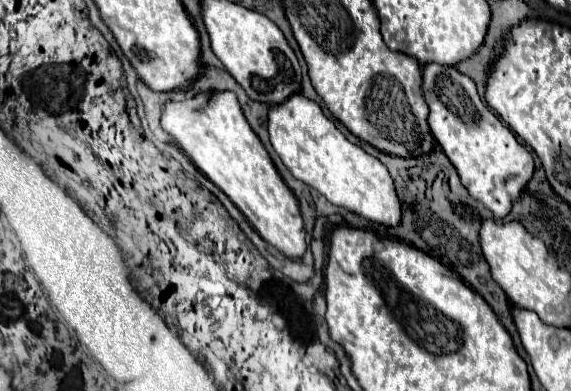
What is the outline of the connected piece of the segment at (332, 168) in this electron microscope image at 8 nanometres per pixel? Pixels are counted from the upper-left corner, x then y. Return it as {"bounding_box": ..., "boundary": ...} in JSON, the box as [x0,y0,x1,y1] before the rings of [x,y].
{"bounding_box":[267,93,401,227],"boundary":[[[301,93],[291,95],[287,101],[275,105],[269,109],[269,117],[267,117],[267,127],[269,127],[269,137],[271,137],[271,145],[277,151],[277,155],[283,159],[283,163],[287,165],[287,169],[305,185],[317,189],[327,201],[331,201],[333,205],[345,207],[369,221],[381,223],[381,225],[389,225],[395,227],[401,221],[401,203],[397,199],[397,193],[393,189],[393,181],[389,171],[385,169],[385,165],[367,155],[359,145],[351,143],[337,127],[331,119],[327,119],[321,111],[321,107],[315,101],[309,101],[307,97],[303,97]]]}

